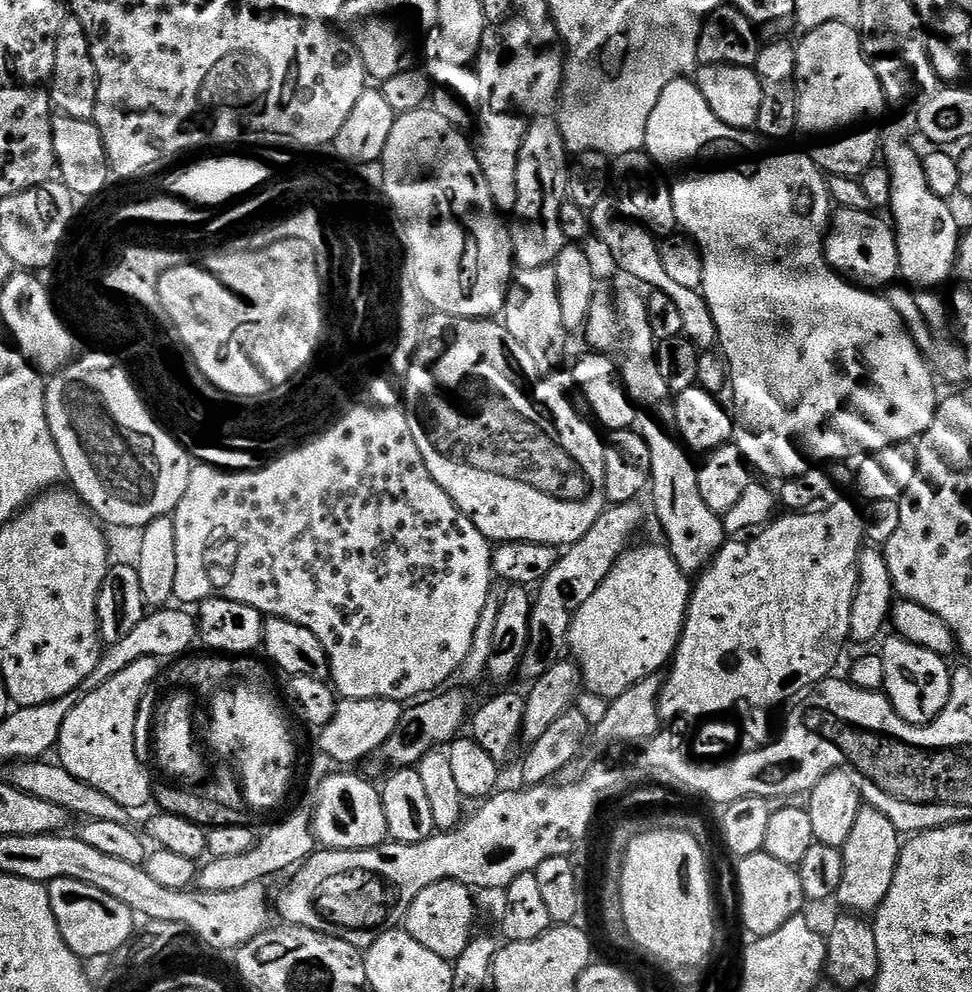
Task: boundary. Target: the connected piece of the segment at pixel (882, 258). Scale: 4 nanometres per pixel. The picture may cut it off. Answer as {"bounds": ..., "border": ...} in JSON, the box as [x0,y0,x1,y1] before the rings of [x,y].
{"bounds":[824,208,899,290],"border":[[[844,208],[833,215],[828,235],[824,237],[824,257],[828,260],[829,268],[849,281],[868,290],[880,290],[880,287],[883,289],[891,285],[899,277],[898,242],[895,227],[885,217],[885,221],[880,217],[883,215],[867,211]]]}

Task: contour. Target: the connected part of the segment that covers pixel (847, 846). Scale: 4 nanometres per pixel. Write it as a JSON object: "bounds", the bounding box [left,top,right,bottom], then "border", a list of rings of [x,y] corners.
{"bounds":[835,807,902,914],"border":[[[861,807],[858,818],[854,818],[854,826],[850,829],[850,838],[846,838],[842,849],[842,886],[838,886],[835,903],[840,903],[844,907],[841,909],[852,914],[875,913],[886,898],[886,890],[890,890],[890,882],[894,882],[894,870],[898,866],[901,847],[902,836],[896,831],[894,822],[890,822],[890,818],[886,818],[878,810]]]}

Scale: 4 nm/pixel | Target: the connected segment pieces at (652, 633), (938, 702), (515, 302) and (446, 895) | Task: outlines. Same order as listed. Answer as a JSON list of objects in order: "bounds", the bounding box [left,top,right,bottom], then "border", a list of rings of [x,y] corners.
[{"bounds":[566,547,690,701],"border":[[[667,547],[660,548],[640,548],[629,551],[620,561],[614,566],[614,570],[610,570],[610,574],[602,582],[602,586],[598,586],[598,590],[594,590],[593,596],[586,602],[582,602],[582,610],[578,610],[574,614],[574,622],[570,626],[570,634],[566,645],[567,651],[572,652],[571,659],[574,661],[577,668],[580,669],[582,684],[587,691],[602,697],[606,701],[614,701],[622,694],[626,694],[626,690],[630,690],[635,684],[641,684],[648,676],[655,676],[671,661],[676,655],[676,647],[680,641],[680,635],[684,629],[684,616],[688,613],[688,597],[690,595],[690,580],[686,573],[680,569],[678,562],[674,562],[671,552]]]},{"bounds":[881,634,952,724],"border":[[[895,634],[889,637],[881,655],[884,671],[882,691],[891,702],[893,710],[907,724],[929,724],[943,710],[950,698],[952,674],[949,661],[922,646],[914,646],[910,642],[901,640]]]},{"bounds":[502,267,570,374],"border":[[[555,267],[519,269],[508,286],[502,323],[510,334],[530,353],[530,359],[541,374],[551,374],[561,367],[564,347],[570,333],[562,326],[562,305],[558,302],[558,278]]]},{"bounds":[403,880,476,962],"border":[[[443,880],[434,886],[426,886],[426,890],[414,898],[403,927],[414,938],[418,938],[426,950],[434,950],[434,954],[444,960],[455,962],[474,935],[472,927],[476,924],[476,904],[472,896],[473,889],[467,884],[461,884],[459,880]]]}]

